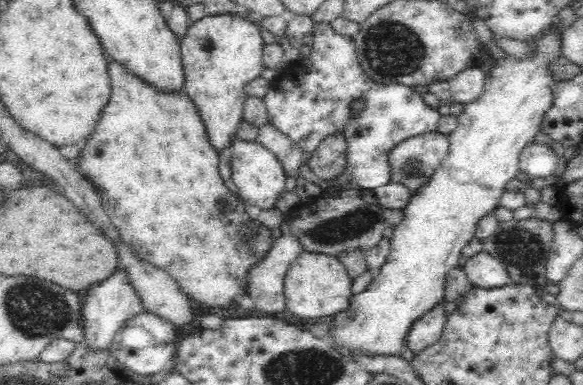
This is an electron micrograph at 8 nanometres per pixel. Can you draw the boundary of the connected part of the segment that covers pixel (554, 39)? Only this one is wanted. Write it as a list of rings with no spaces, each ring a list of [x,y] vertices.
[[[554,20],[551,27],[546,29],[540,36],[526,39],[527,43],[531,43],[531,47],[533,47],[528,56],[525,56],[524,58],[514,58],[512,56],[508,56],[508,53],[505,53],[504,57],[496,60],[496,65],[490,69],[487,74],[485,73],[485,84],[482,95],[480,95],[478,99],[464,104],[463,111],[456,116],[456,119],[458,120],[457,129],[454,129],[454,132],[447,135],[449,140],[447,157],[440,161],[440,167],[432,174],[430,181],[427,181],[422,187],[420,187],[420,189],[417,189],[417,192],[414,195],[411,196],[408,205],[406,205],[402,210],[402,220],[398,225],[393,226],[393,235],[392,238],[389,239],[390,253],[387,257],[386,263],[380,267],[379,271],[374,275],[374,280],[364,291],[354,294],[351,297],[352,303],[347,307],[350,319],[340,317],[340,312],[332,316],[330,322],[332,325],[330,325],[327,335],[332,338],[332,343],[335,344],[335,347],[338,348],[340,352],[348,354],[352,353],[354,349],[357,349],[357,351],[361,351],[366,355],[398,355],[400,351],[406,348],[406,336],[409,335],[409,331],[413,327],[414,321],[420,319],[422,315],[428,313],[428,311],[430,311],[438,302],[443,300],[447,273],[452,268],[457,267],[456,265],[458,265],[458,259],[460,259],[462,248],[474,239],[475,229],[478,222],[485,215],[492,214],[494,209],[499,206],[499,200],[501,199],[506,183],[511,179],[521,176],[519,171],[519,159],[522,150],[524,150],[528,145],[534,144],[536,136],[539,132],[542,132],[541,123],[547,109],[552,105],[552,90],[557,84],[556,78],[552,76],[552,61],[556,61],[558,57],[562,57],[562,33],[564,33],[564,30],[564,28],[560,28],[558,21]]]

